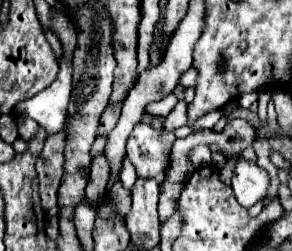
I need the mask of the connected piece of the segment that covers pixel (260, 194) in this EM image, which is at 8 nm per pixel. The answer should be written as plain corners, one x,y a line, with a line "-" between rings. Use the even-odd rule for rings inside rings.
238,158
236,172
232,178
232,190
236,194
236,200
244,208
250,208
268,194
268,188
270,188
268,172
262,170
258,164
250,164

